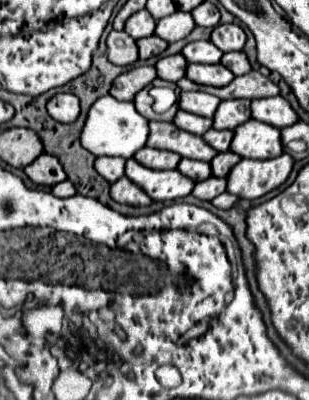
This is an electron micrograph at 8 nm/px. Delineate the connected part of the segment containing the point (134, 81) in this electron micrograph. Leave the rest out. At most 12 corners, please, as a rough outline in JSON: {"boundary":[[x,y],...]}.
{"boundary":[[154,66],[132,68],[114,80],[110,96],[132,100],[156,78]]}

